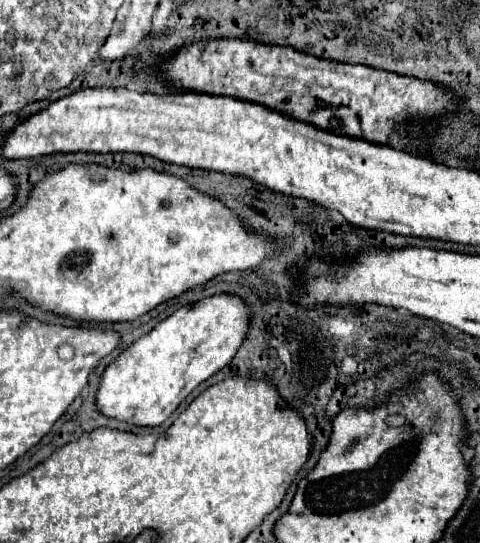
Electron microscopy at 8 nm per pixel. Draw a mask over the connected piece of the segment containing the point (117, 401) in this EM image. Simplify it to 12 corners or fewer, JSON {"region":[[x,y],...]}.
{"region":[[250,305],[180,307],[106,367],[100,413],[164,423],[232,361]]}

